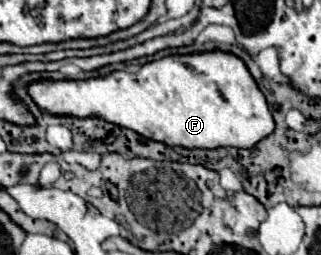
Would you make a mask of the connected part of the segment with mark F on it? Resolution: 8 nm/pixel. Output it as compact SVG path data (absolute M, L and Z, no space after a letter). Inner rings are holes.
M222 50L164 56L146 62L138 72L116 70L88 80L38 80L28 84L28 94L44 114L100 118L168 146L252 148L274 132L274 118L250 70L238 56Z

